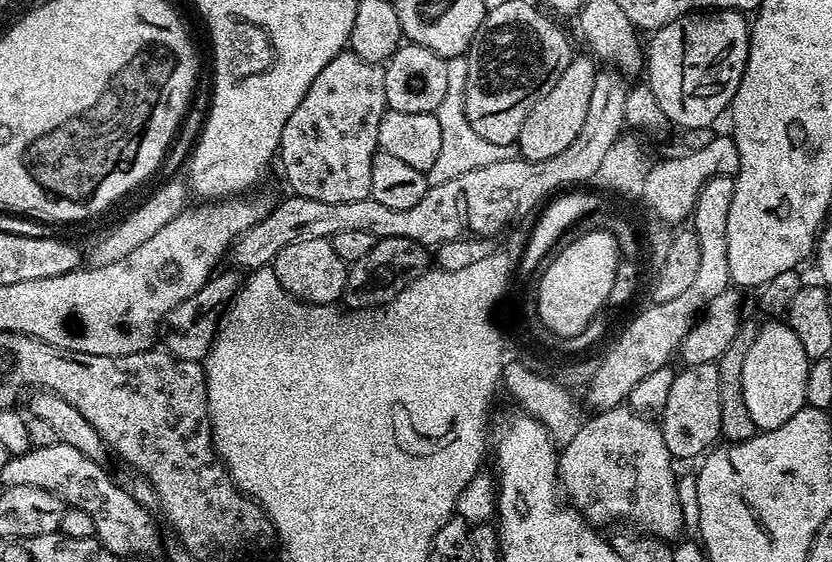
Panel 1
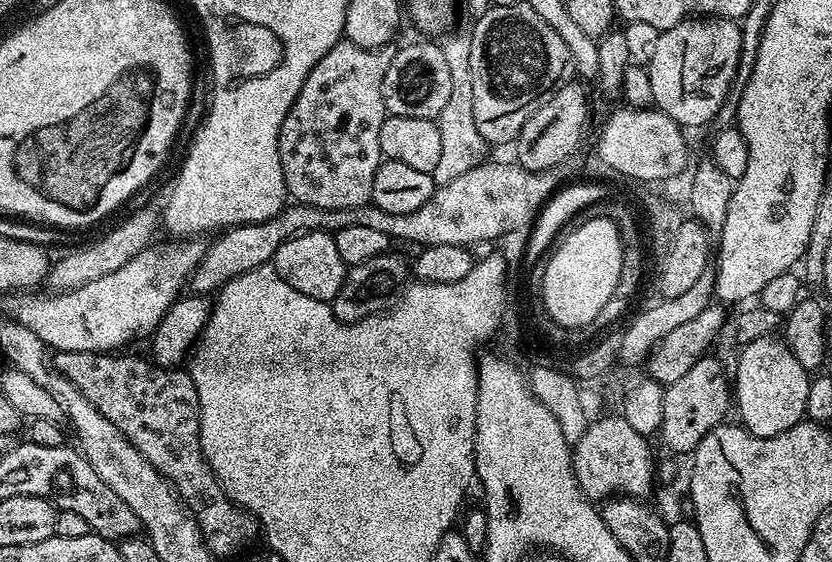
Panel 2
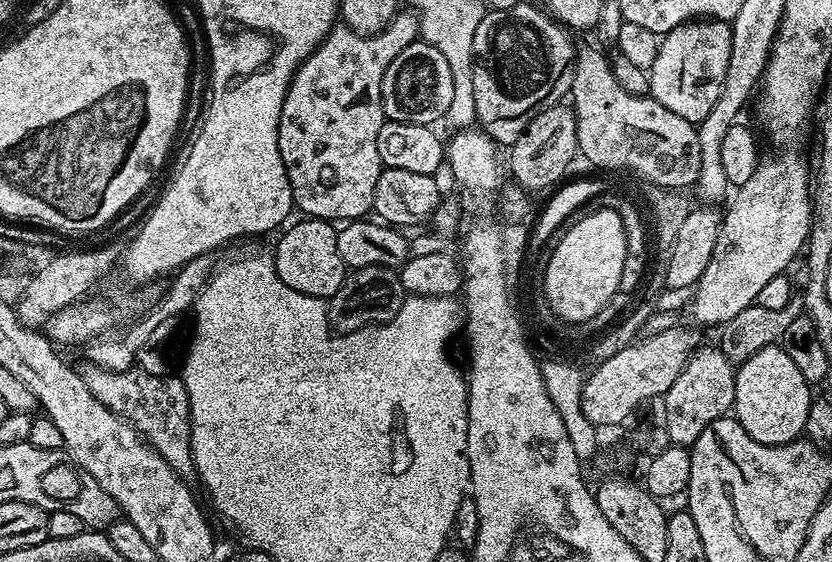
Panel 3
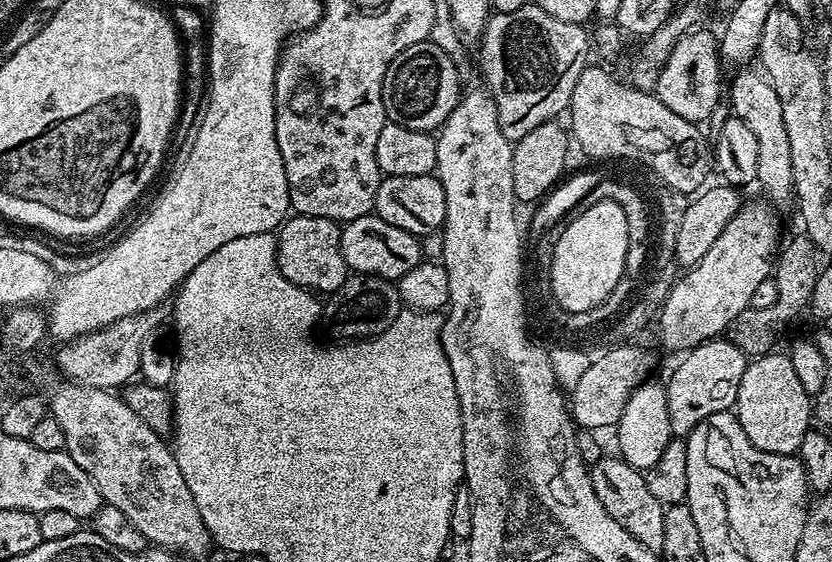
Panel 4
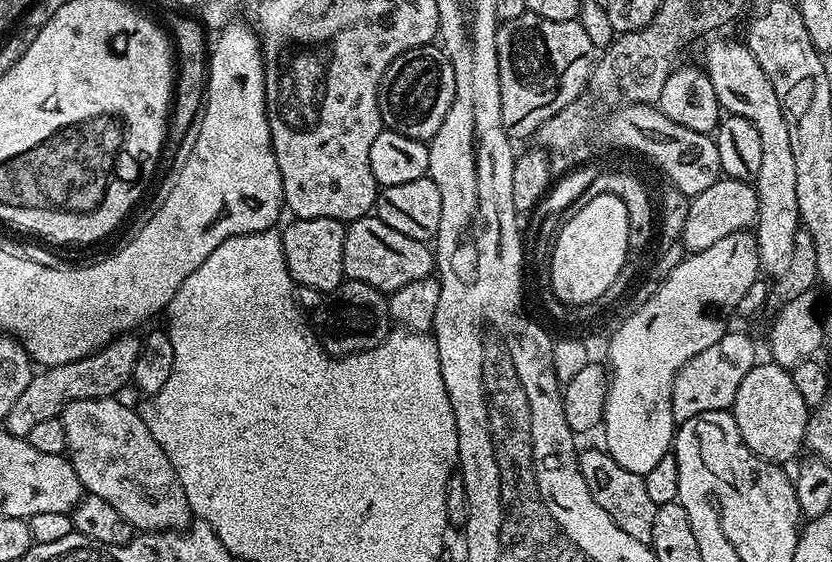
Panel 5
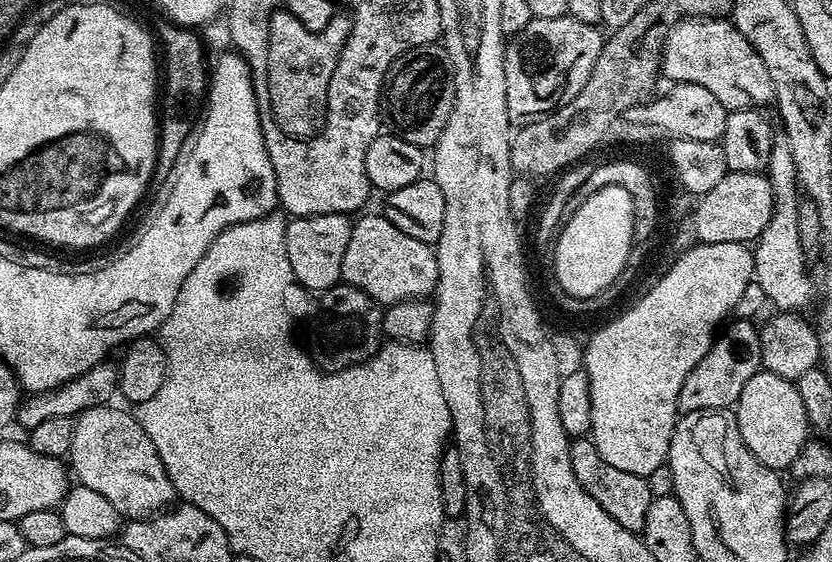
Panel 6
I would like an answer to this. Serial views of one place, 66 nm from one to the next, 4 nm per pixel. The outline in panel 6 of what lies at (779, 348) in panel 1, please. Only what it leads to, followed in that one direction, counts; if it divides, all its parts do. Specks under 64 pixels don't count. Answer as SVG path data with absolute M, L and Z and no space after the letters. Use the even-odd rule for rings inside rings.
M756 372L754 378L742 386L742 394L734 405L734 415L742 442L746 442L750 454L767 468L791 469L794 458L798 458L802 446L810 438L806 406L802 406L795 383L778 378L778 374Z

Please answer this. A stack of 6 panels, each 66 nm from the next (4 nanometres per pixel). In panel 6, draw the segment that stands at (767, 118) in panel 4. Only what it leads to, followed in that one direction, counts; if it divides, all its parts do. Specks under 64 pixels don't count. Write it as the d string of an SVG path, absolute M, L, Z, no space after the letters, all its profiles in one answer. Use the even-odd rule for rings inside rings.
M685 18L675 26L667 29L664 37L664 52L660 55L660 71L663 79L672 84L697 84L706 86L718 102L729 112L754 108L763 109L763 104L771 105L776 99L774 82L770 82L770 70L766 70L766 62L758 58L754 46L736 29L736 25L728 18ZM773 139L766 175L772 187L772 213L766 222L766 230L762 230L760 237L754 241L754 283L762 286L762 294L769 305L773 304L773 309L781 312L800 312L814 300L814 280L810 272L808 276L807 270L804 269L806 250L802 246L802 238L798 238L798 206L802 198L798 193L794 157L790 155L787 140Z

